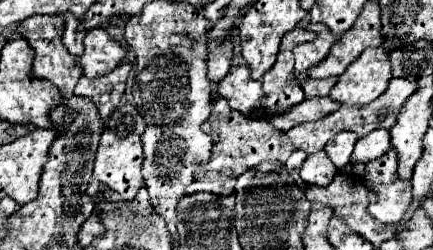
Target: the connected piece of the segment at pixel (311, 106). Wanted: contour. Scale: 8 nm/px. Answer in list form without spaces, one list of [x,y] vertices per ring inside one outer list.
[[[310,98],[310,100],[296,104],[290,112],[270,118],[270,122],[278,130],[288,130],[288,128],[292,128],[300,122],[306,122],[306,120],[320,120],[326,114],[330,114],[332,110],[338,110],[338,108],[340,108],[340,104],[332,102],[332,98]]]

